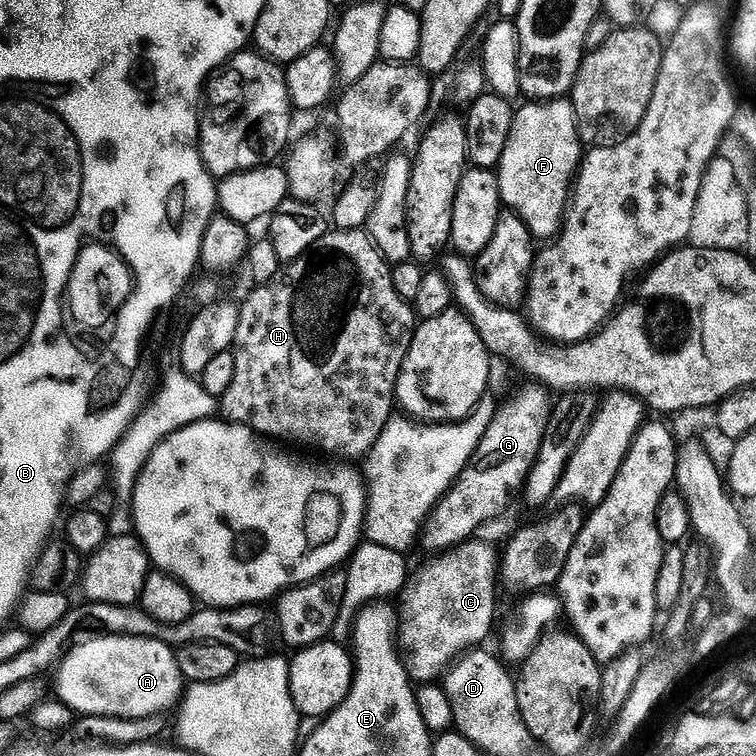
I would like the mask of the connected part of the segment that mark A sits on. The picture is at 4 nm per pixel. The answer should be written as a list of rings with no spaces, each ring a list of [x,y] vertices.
[[[96,634],[81,639],[65,651],[55,672],[55,695],[81,717],[157,716],[167,713],[167,708],[181,699],[186,688],[182,670],[178,670],[173,645],[165,644],[163,640],[153,640],[151,636]]]

